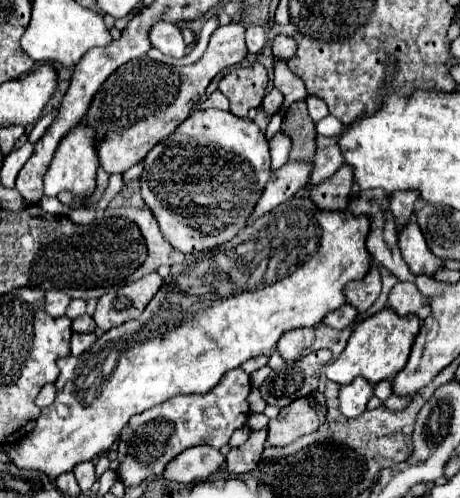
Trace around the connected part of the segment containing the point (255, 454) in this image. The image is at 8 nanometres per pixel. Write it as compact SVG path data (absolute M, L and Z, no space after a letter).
M262 428L258 432L252 432L250 438L242 446L232 448L226 454L226 468L228 468L228 472L244 474L244 472L254 470L258 466L258 462L262 460L266 438L268 438L268 432L266 432L266 428Z

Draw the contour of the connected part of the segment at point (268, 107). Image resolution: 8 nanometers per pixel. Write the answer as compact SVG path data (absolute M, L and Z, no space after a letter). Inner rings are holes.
M272 88L266 96L264 96L264 112L268 114L268 116L272 116L274 112L276 112L276 108L282 104L282 100L284 100L284 96L282 96L282 92L278 90L278 88Z

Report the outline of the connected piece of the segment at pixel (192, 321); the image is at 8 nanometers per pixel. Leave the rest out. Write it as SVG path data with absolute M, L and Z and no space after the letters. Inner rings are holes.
M294 196L292 200L270 210L268 218L264 220L268 220L268 242L272 242L270 254L278 274L278 280L270 284L270 288L232 294L228 298L200 300L200 296L186 296L186 268L178 270L178 264L174 264L168 278L164 278L162 288L156 292L138 320L110 328L88 352L84 352L84 356L68 356L58 360L60 376L54 382L58 396L50 408L42 410L34 430L28 432L22 442L2 448L10 462L18 468L42 472L48 478L58 478L64 472L72 472L76 464L90 460L98 452L110 450L134 414L140 414L178 394L210 392L224 372L260 354L270 356L284 332L314 328L326 318L326 314L346 304L344 286L348 280L362 280L370 270L372 256L366 248L366 238L372 230L370 218L352 216L348 210L322 210L312 200ZM58 406L66 406L68 414L64 418L60 412L56 412Z

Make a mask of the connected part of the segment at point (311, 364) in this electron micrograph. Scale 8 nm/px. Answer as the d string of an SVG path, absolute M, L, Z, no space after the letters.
M318 350L302 356L296 362L284 364L278 370L272 370L270 376L260 384L260 394L266 404L276 408L286 408L294 400L308 396L316 390L320 368L330 360L330 350Z

